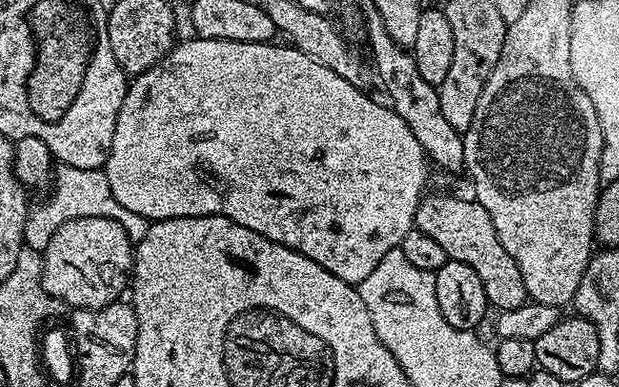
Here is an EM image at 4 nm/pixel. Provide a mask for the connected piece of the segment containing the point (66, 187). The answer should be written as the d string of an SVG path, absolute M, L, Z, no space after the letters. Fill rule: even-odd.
M60 165L55 168L50 179L48 200L31 208L24 230L24 245L27 250L43 252L47 243L64 222L74 221L76 218L109 218L122 225L132 241L140 240L146 233L149 220L138 217L138 213L130 213L130 209L122 209L118 201L110 193L108 179L103 170L74 169L74 165Z

